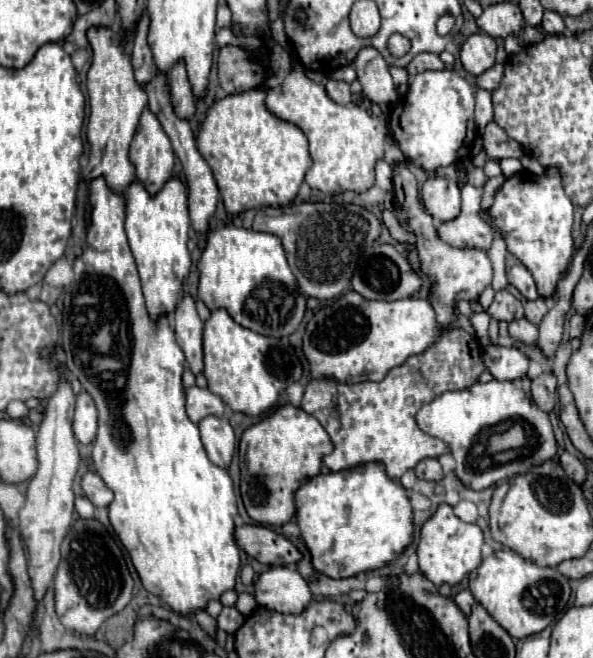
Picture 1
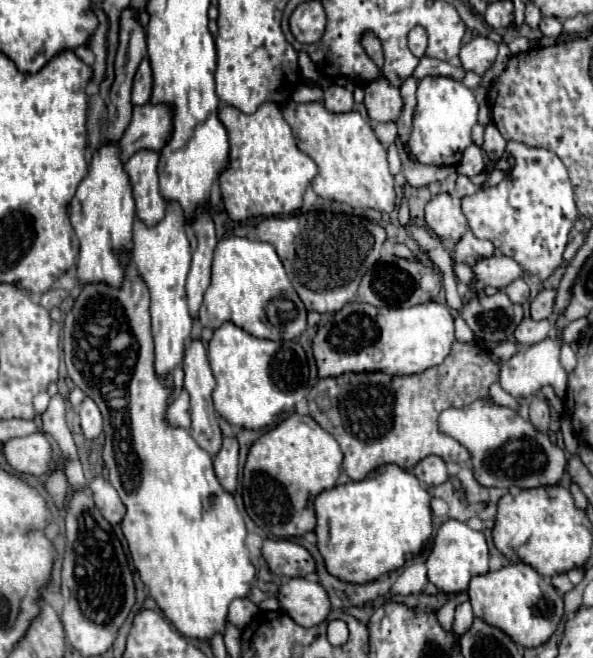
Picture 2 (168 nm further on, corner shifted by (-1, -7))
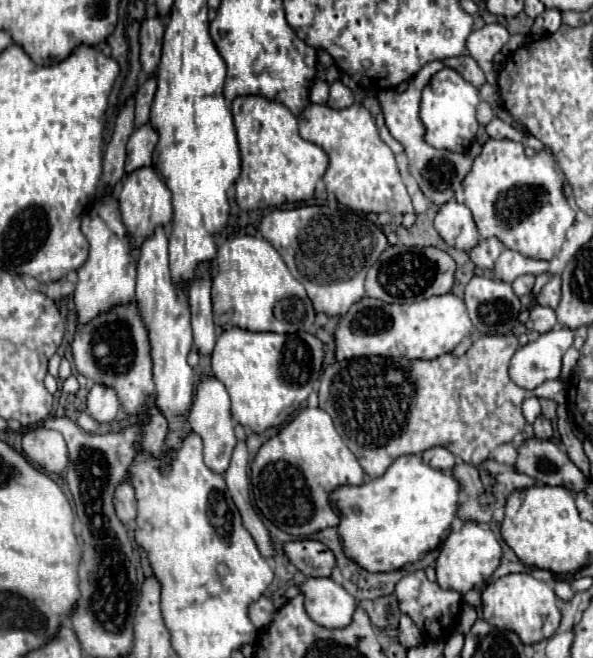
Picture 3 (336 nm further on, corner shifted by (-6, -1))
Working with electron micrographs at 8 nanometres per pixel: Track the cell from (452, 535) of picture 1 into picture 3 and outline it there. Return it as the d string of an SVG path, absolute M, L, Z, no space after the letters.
M465 523L461 531L451 531L441 547L441 553L437 557L437 567L435 567L437 583L441 585L441 589L453 589L465 595L469 589L477 587L489 575L493 575L493 571L499 567L501 557L503 557L503 549L491 529L485 529L479 523Z

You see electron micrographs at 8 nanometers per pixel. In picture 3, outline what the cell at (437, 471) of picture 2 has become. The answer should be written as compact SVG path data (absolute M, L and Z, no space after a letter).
M431 447L423 453L423 461L435 469L441 469L441 471L451 471L453 465L455 465L455 457L453 453L449 453L449 449L445 447Z

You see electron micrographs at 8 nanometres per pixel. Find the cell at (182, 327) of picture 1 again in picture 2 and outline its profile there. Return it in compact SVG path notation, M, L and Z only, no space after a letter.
M192 339L186 345L182 367L184 367L184 389L188 391L190 405L192 405L192 437L196 439L196 443L204 451L208 451L214 457L220 449L220 443L222 443L222 433L220 433L220 427L218 427L218 421L216 421L216 411L214 411L214 405L212 405L212 397L210 397L216 381L214 381L214 375L210 371L208 359L206 359L206 347L200 339Z

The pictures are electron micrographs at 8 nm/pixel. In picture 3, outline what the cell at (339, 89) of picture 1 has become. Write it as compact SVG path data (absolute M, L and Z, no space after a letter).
M341 81L331 83L327 105L333 107L333 109L345 109L345 107L353 105L353 93L351 93L351 89L345 87Z

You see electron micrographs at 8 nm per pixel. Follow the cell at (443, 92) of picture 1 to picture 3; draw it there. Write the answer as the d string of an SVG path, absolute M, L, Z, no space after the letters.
M441 69L437 71L431 81L425 85L423 89L423 97L421 97L421 121L425 123L425 141L437 149L447 149L447 151L455 151L455 153L467 153L475 133L477 133L477 105L479 105L479 91L465 81L455 69Z

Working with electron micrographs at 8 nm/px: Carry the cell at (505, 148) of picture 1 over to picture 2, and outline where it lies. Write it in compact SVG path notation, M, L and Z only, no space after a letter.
M490 123L486 125L486 131L484 131L484 145L482 149L486 151L488 159L500 159L506 155L506 141L502 139L500 131Z

